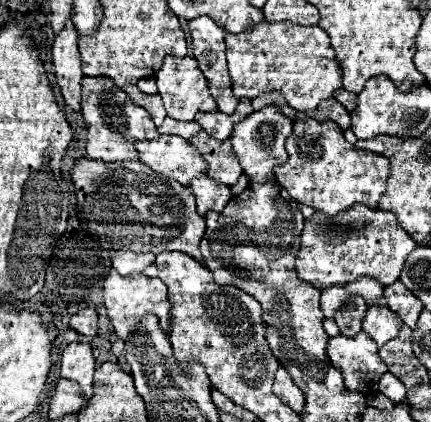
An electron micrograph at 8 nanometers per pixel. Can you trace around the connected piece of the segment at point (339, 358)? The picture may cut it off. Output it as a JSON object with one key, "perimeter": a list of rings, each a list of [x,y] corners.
{"perimeter":[[[363,331],[357,337],[331,337],[327,355],[343,371],[351,391],[361,391],[367,397],[377,393],[379,377],[387,371],[387,365],[379,357],[379,347]]]}

